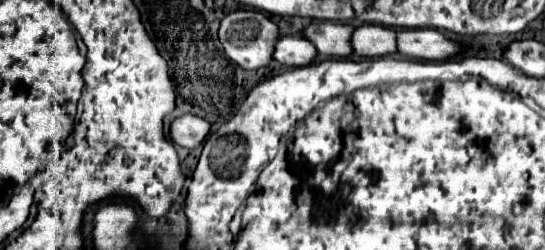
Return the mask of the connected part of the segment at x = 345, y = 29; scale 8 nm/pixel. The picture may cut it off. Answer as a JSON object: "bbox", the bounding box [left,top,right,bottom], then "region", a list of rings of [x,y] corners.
{"bbox":[302,23,354,57],"region":[[[310,23],[308,27],[302,29],[302,37],[308,39],[316,51],[324,57],[350,57],[352,47],[350,47],[350,31],[354,31],[352,25],[348,23]]]}

